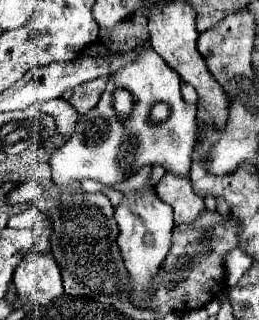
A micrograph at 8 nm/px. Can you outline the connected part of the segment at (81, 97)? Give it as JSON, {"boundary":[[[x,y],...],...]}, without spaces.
{"boundary":[[[98,77],[96,81],[88,81],[84,85],[78,85],[76,89],[66,91],[62,97],[70,101],[80,115],[86,115],[92,107],[96,107],[100,95],[106,89],[106,83],[108,83],[108,77]]]}

